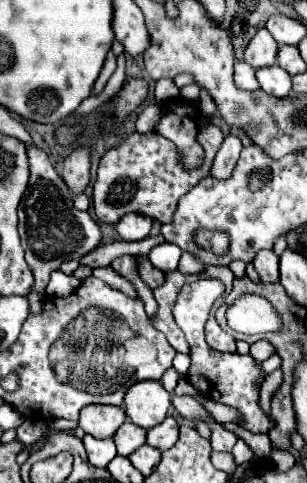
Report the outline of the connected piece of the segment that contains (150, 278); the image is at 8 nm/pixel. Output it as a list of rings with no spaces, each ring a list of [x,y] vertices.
[[[140,256],[140,276],[142,280],[154,290],[156,286],[162,286],[164,284],[164,272],[162,270],[156,270],[146,256]]]

